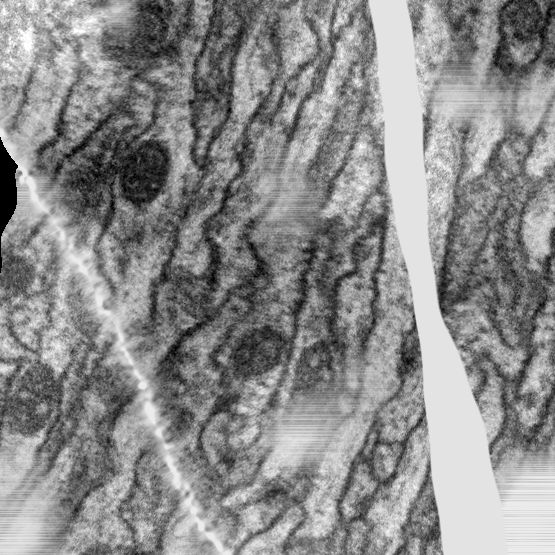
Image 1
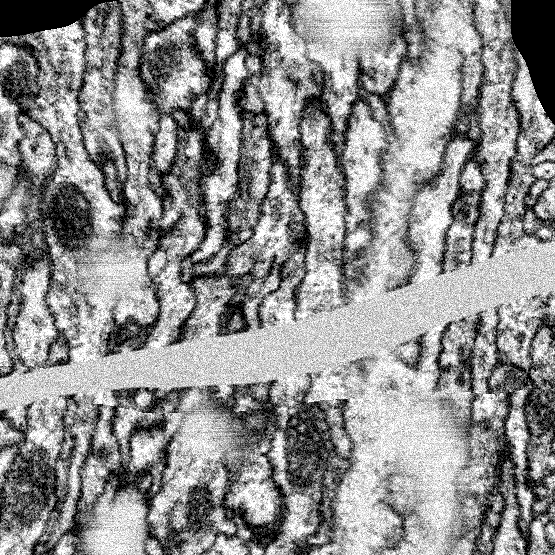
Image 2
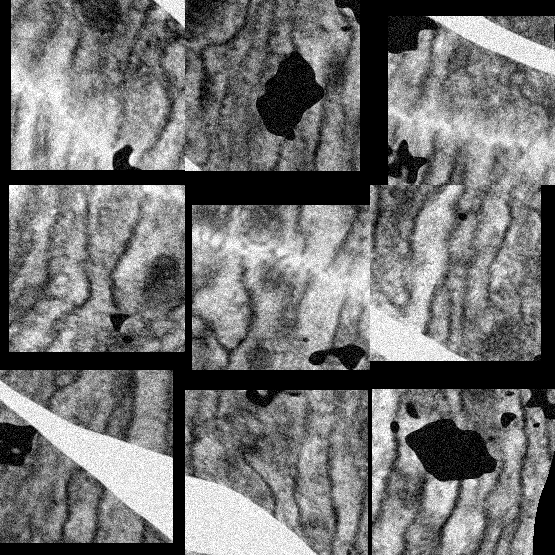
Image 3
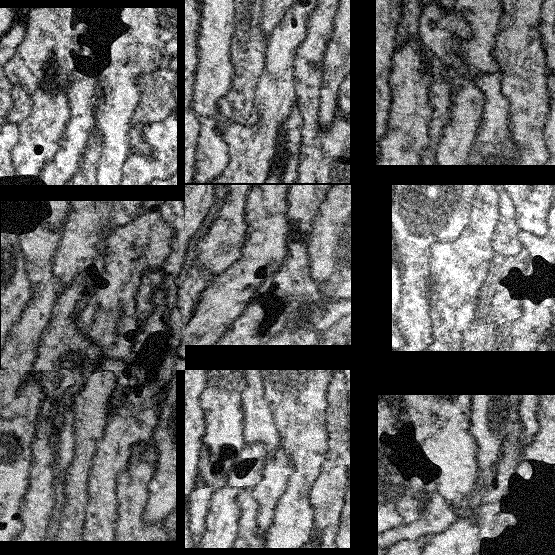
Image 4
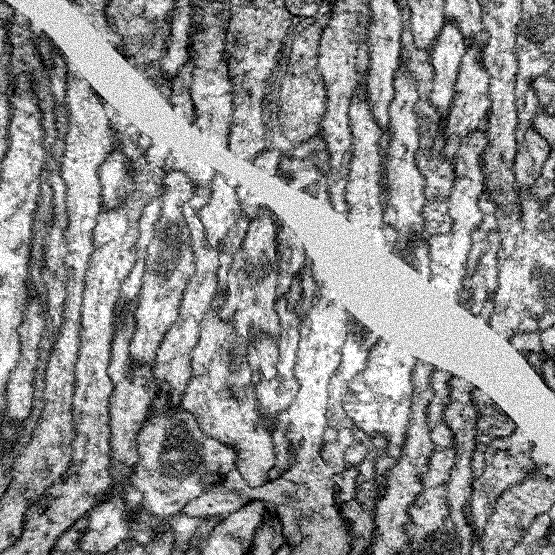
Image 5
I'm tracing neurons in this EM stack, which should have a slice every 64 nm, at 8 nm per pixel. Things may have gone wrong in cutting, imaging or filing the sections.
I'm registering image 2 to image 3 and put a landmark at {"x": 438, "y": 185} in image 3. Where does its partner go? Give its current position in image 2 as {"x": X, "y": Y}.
{"x": 429, "y": 185}

